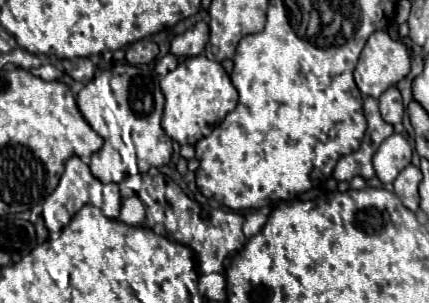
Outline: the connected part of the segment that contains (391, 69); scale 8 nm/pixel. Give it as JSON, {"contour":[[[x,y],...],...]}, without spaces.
{"contour":[[[375,32],[369,36],[355,68],[355,84],[361,94],[379,98],[409,72],[407,48],[389,34]]]}

